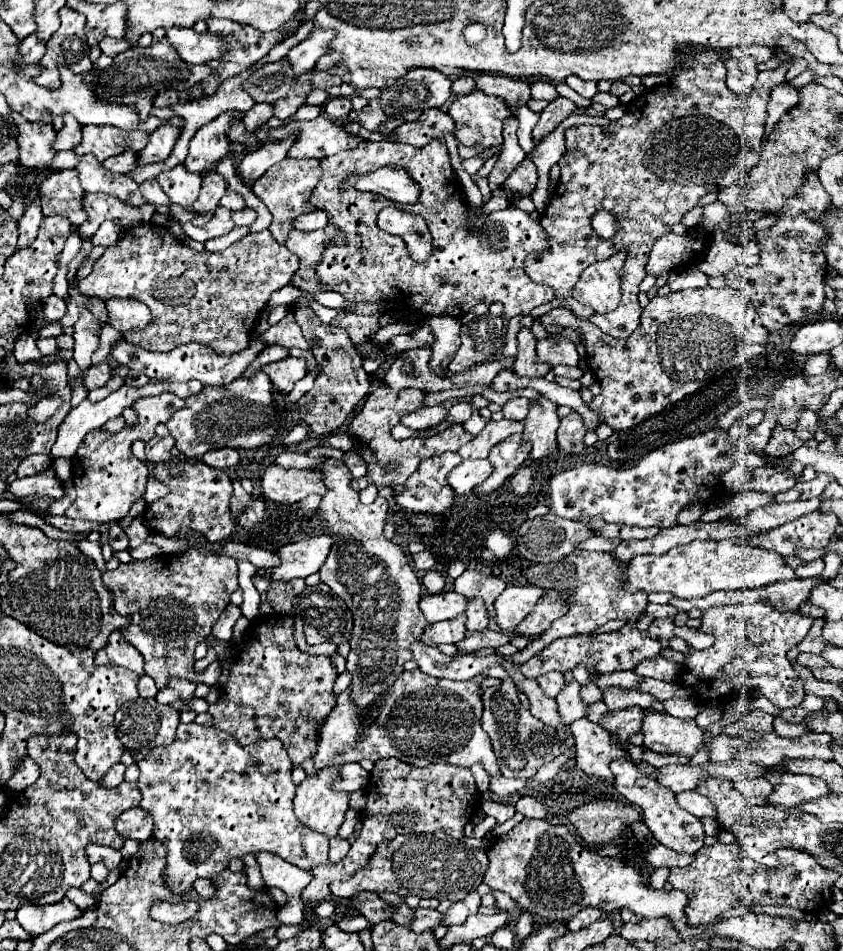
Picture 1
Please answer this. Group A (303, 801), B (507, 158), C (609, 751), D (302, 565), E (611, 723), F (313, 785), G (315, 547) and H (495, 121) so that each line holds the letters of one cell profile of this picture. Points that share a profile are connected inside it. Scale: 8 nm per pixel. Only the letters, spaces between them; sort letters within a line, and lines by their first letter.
A F
B
C
D G
E
H

